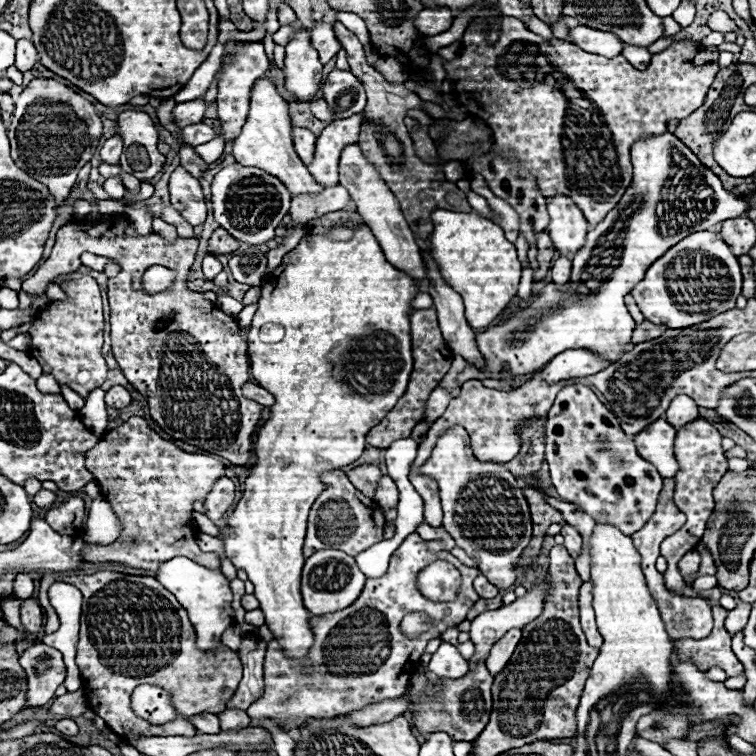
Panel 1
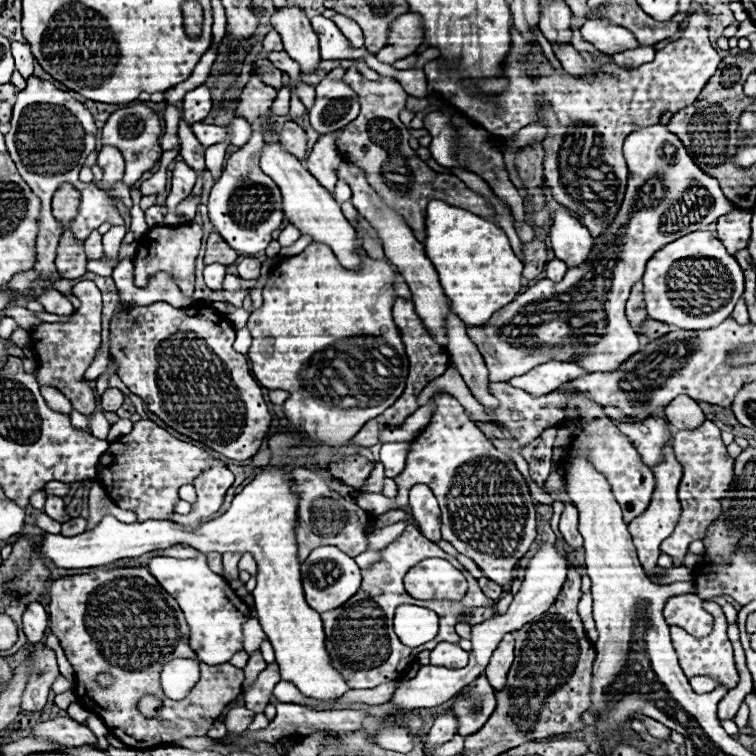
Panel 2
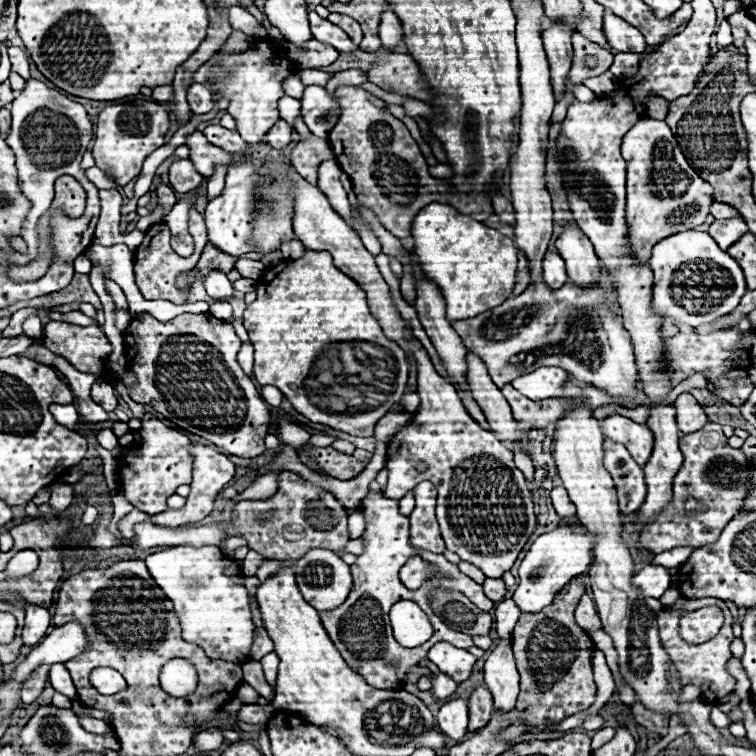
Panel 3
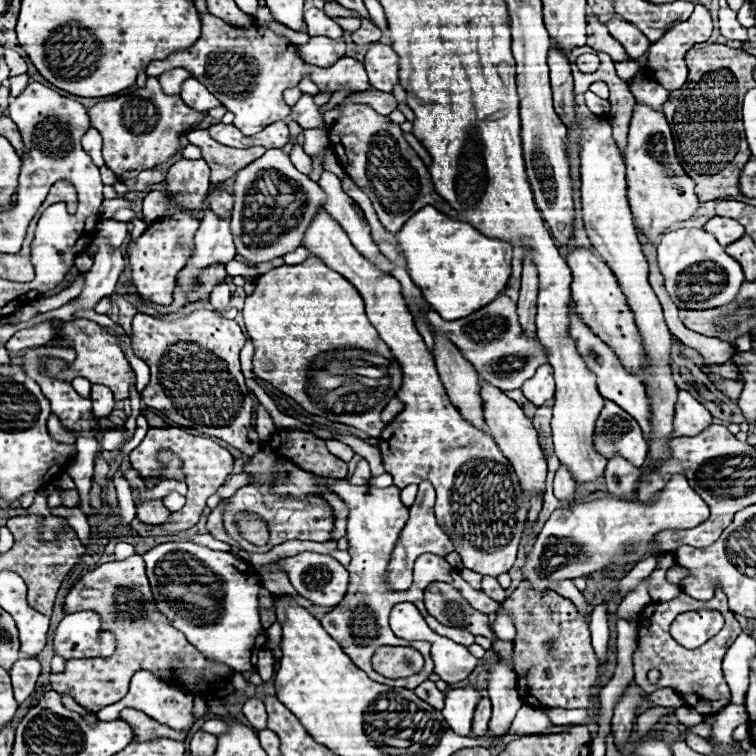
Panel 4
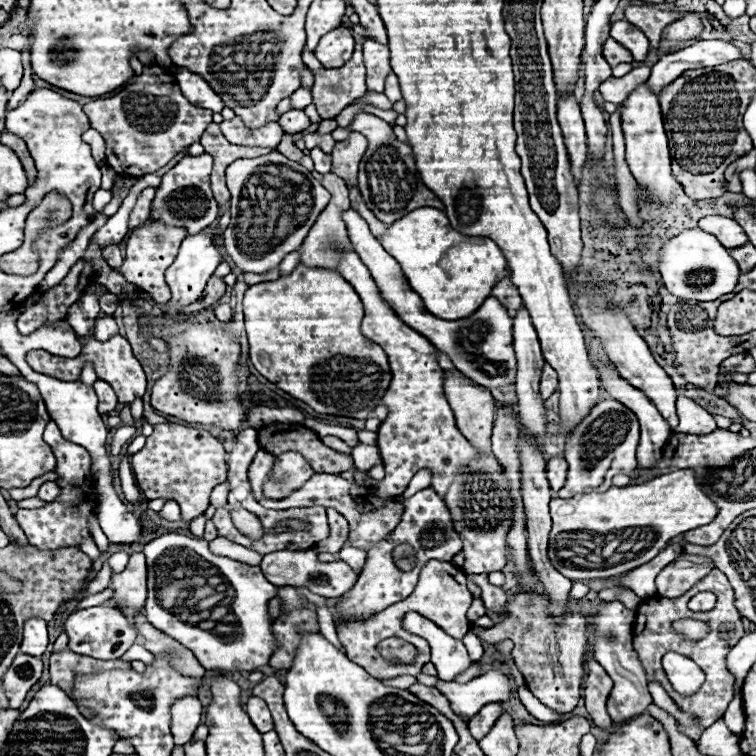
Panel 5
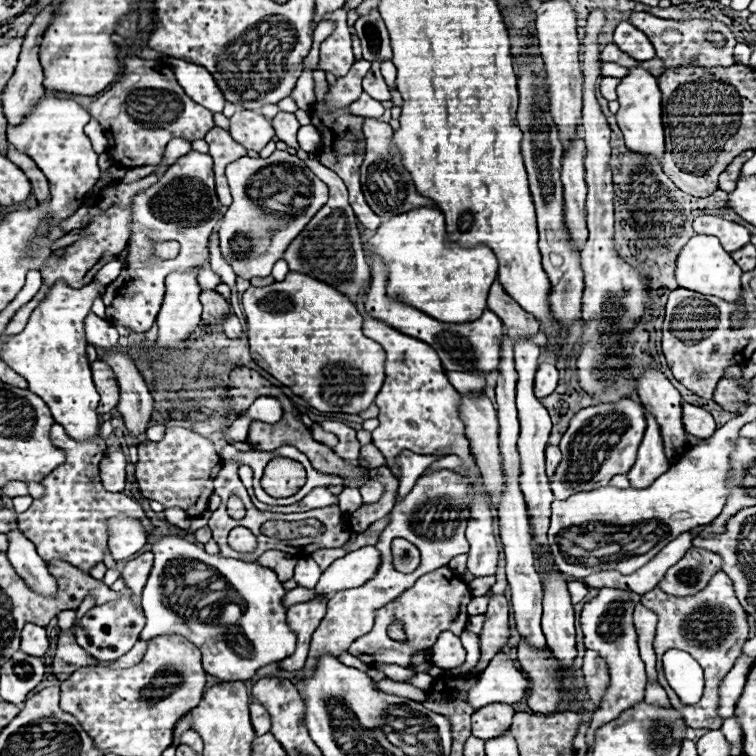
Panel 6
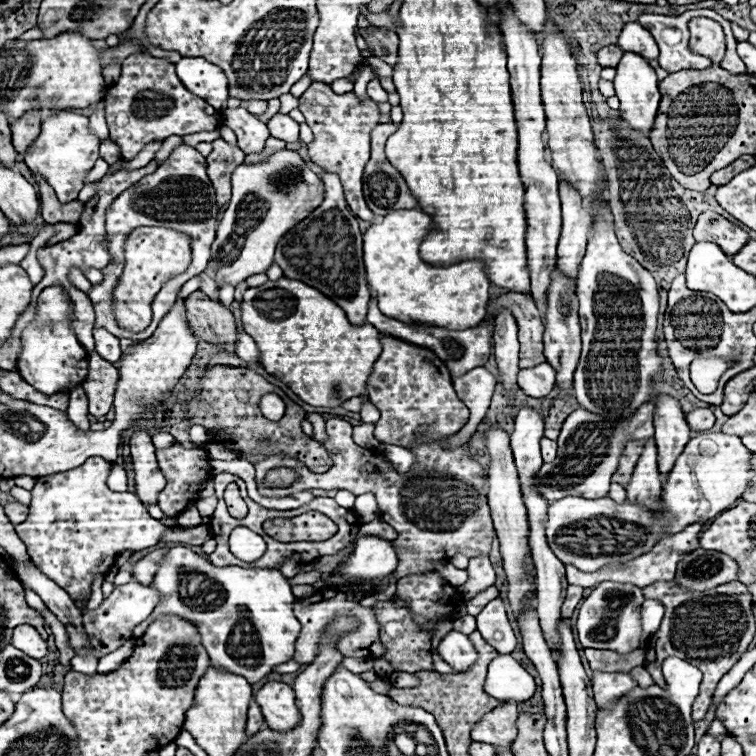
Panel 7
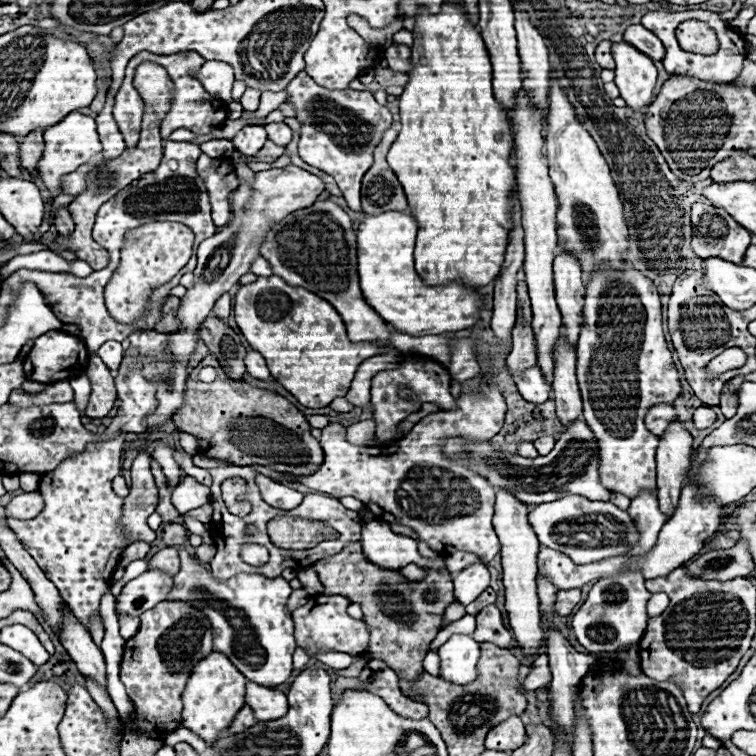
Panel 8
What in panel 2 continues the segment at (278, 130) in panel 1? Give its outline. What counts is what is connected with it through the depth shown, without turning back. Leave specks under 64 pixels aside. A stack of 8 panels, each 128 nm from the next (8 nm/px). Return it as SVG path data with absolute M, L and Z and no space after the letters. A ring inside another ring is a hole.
M274 130L270 132L270 140L264 140L262 152L260 152L260 168L266 172L282 190L284 196L284 214L290 220L290 224L298 226L302 234L308 234L314 238L314 242L322 242L334 250L340 264L346 268L358 268L360 256L356 254L356 248L362 244L354 232L354 228L348 224L348 220L340 214L338 202L332 198L332 194L314 180L314 176L302 166L302 162L286 152L276 138Z

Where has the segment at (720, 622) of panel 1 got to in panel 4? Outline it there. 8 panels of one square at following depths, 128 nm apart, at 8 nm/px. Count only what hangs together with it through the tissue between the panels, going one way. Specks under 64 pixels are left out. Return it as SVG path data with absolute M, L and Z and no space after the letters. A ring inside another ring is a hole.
M716 588L716 594L712 600L708 602L700 602L700 600L692 600L690 596L686 596L684 592L680 592L678 598L670 600L670 602L652 602L644 614L650 614L650 626L648 632L644 636L640 636L640 650L634 652L634 672L636 672L636 684L640 688L644 688L644 692L654 692L658 688L674 688L690 708L698 710L700 714L716 714L720 712L728 702L730 702L730 692L722 674L722 656L726 654L726 648L730 648L730 644L736 640L736 636L742 632L738 620L734 618L734 612L730 612L726 596L720 588ZM700 608L712 608L712 610L720 610L722 616L726 618L724 628L708 640L708 644L702 644L700 648L688 650L680 644L676 644L676 640L670 636L670 624L676 618L676 614L682 612L690 612L690 610L700 610ZM650 668L658 668L660 670L660 678L656 684L652 684L646 676L646 672Z

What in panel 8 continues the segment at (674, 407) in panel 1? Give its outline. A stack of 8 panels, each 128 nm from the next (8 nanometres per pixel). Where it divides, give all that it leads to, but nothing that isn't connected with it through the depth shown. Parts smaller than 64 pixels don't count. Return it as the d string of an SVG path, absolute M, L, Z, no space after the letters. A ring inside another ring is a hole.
M700 406L696 412L694 412L694 424L696 424L696 428L698 430L702 430L702 428L708 428L714 420L716 420L716 414L714 414L714 410L712 408L708 408L708 406Z

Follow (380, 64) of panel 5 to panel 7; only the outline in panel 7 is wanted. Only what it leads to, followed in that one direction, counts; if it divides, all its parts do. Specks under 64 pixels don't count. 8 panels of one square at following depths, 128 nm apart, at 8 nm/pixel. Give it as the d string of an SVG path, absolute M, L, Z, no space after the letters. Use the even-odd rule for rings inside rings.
M374 78L368 82L368 96L374 102L388 102L388 92L380 86L380 78Z

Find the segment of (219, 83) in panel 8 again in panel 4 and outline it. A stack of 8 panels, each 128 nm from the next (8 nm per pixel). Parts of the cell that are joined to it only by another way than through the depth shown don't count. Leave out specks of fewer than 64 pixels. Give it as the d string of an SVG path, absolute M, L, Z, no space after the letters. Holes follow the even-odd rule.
M190 78L184 82L180 96L186 104L190 104L190 108L194 108L198 112L208 112L208 110L220 106L220 102L196 78Z

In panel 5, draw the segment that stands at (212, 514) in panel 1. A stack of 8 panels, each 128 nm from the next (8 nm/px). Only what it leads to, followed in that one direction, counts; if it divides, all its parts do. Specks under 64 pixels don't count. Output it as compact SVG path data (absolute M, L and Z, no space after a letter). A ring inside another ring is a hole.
M156 424L154 432L146 438L144 448L132 456L132 470L141 492L148 500L166 498L176 501L184 522L206 512L212 488L226 480L226 468L226 450L222 442L206 430L188 424Z

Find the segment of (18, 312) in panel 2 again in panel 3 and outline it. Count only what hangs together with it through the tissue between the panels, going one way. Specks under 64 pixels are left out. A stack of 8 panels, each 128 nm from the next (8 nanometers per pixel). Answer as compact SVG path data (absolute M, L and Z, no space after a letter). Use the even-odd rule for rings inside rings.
M28 316L22 324L24 334L30 338L40 338L42 336L42 320L38 316Z

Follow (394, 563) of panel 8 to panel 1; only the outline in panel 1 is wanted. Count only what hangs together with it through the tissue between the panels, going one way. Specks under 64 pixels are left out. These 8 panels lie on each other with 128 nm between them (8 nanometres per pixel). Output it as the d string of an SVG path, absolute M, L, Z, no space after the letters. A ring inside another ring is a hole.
M332 548L318 550L310 558L306 558L306 564L302 570L304 606L312 616L338 612L342 608L348 608L350 604L354 604L354 600L358 600L358 596L364 590L364 584L366 584L366 576L362 574L362 570L358 568L358 564L352 556L348 556L342 550L332 550ZM316 588L326 588L326 590L316 590ZM328 590L334 590L334 592L328 592Z

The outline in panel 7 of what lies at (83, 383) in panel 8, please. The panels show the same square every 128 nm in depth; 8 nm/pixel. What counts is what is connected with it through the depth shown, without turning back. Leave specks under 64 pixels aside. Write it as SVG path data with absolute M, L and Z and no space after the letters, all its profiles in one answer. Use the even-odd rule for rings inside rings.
M82 388L70 392L70 406L66 410L68 420L82 432L88 432L88 400Z

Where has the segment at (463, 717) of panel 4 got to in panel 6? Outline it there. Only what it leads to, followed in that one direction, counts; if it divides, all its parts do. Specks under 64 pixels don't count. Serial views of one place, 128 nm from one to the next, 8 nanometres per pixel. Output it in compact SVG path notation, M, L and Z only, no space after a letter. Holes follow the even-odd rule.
M498 652L490 660L488 668L478 676L476 684L468 688L468 702L474 710L494 702L514 704L526 698L528 688L530 682L526 674L522 674L514 660L510 660L504 652ZM420 672L420 674L416 674L412 680L406 680L406 682L414 684L416 688L422 688L422 690L430 690L430 688L432 688L432 682L434 682L434 678L432 678L432 676L428 676L426 672Z

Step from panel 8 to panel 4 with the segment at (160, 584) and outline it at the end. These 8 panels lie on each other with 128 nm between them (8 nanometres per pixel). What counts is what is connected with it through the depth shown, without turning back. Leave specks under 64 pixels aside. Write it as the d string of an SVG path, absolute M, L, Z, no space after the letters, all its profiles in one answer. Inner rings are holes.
M74 612L58 624L52 650L64 660L70 658L108 658L116 650L112 632L100 630L96 612Z

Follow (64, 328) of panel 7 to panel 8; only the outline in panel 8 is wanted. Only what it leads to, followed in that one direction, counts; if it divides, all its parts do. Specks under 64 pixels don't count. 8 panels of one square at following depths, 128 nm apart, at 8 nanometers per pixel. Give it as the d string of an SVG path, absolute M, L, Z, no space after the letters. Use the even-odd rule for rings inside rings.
M50 330L34 340L34 346L27 355L27 360L28 362L24 362L26 380L40 382L40 384L54 384L82 374L88 364L88 350L80 342L80 338L62 330Z

